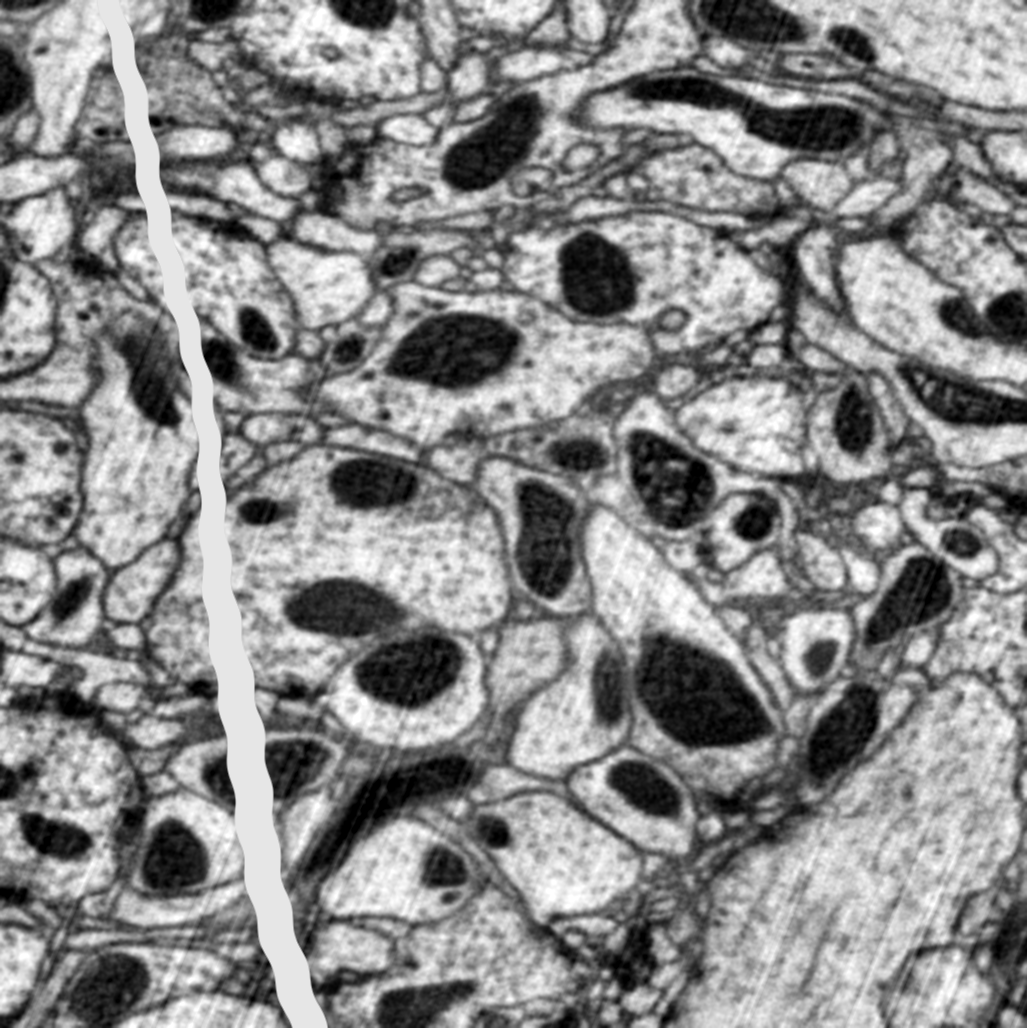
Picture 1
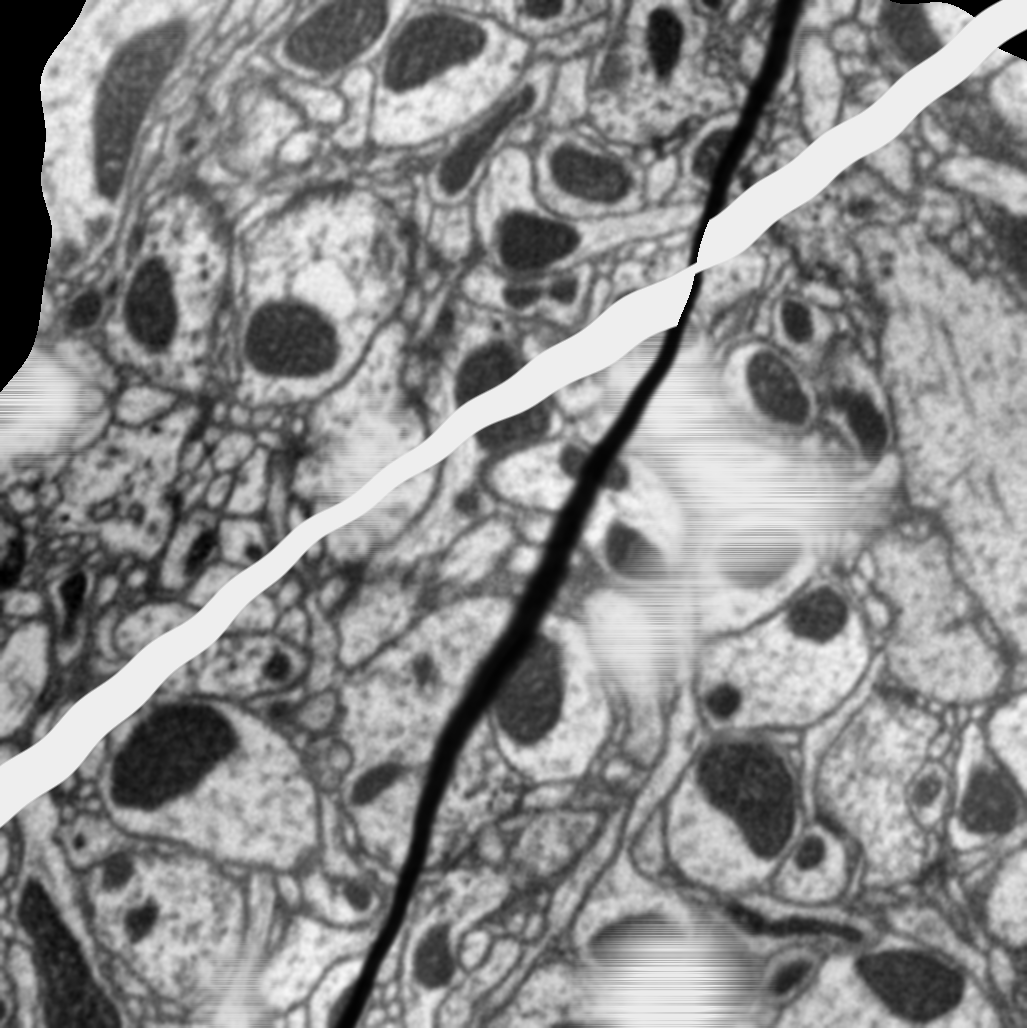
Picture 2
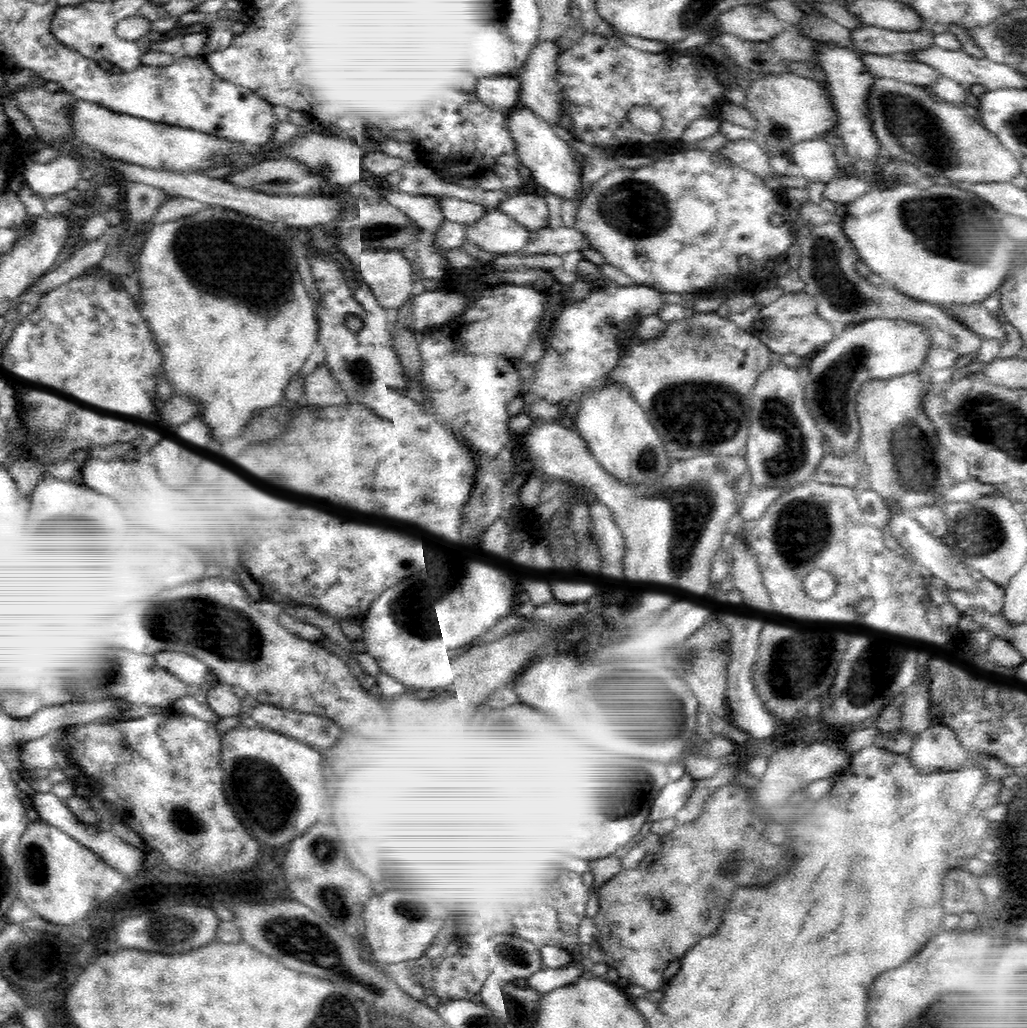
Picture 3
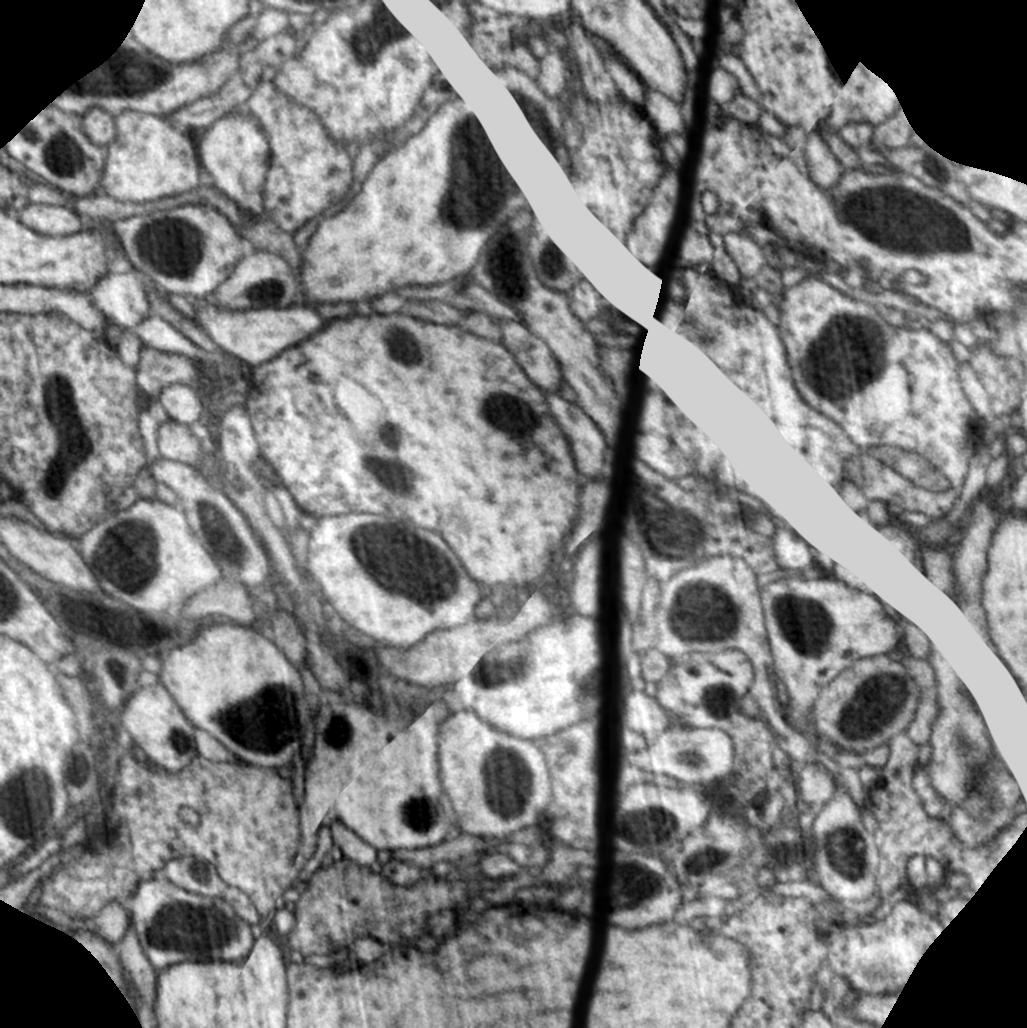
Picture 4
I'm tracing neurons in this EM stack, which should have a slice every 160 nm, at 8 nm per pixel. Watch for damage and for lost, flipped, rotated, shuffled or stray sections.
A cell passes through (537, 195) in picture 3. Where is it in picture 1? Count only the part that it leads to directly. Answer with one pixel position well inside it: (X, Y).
(434, 272)

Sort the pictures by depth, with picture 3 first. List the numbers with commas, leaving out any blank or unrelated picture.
3, 2, 4, 1

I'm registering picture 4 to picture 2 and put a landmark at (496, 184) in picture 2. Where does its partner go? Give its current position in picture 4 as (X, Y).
(885, 618)

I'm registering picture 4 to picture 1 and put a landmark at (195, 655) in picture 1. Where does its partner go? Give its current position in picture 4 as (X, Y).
(283, 435)

